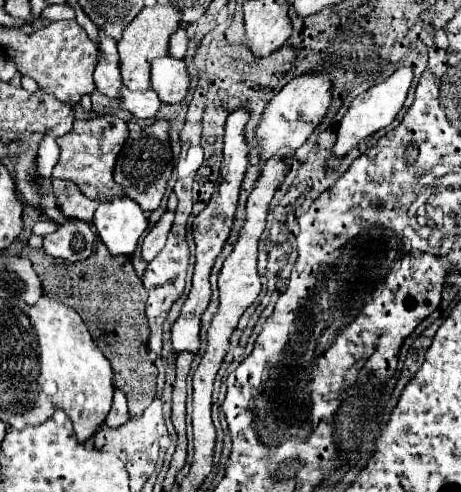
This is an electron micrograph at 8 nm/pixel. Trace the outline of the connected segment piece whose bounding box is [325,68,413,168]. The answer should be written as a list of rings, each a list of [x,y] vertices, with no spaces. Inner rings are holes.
[[[399,68],[395,70],[387,80],[383,82],[377,82],[375,86],[371,86],[369,90],[361,92],[347,108],[347,114],[343,116],[339,128],[337,128],[337,144],[333,146],[333,158],[327,160],[325,166],[329,168],[335,168],[339,166],[339,160],[353,148],[357,146],[363,138],[367,138],[369,134],[381,130],[381,128],[387,128],[395,116],[399,114],[399,110],[403,108],[403,102],[405,102],[405,96],[409,92],[409,86],[411,86],[411,80],[413,80],[413,70],[411,68]]]

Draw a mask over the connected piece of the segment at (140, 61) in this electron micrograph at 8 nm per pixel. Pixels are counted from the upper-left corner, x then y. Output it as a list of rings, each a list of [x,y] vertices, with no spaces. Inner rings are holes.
[[[155,4],[155,6],[145,6],[139,16],[133,18],[131,26],[123,30],[121,40],[117,42],[119,50],[119,72],[123,78],[123,84],[129,90],[147,90],[149,88],[149,68],[153,58],[167,56],[167,44],[169,36],[179,28],[181,14],[175,10],[171,4]]]

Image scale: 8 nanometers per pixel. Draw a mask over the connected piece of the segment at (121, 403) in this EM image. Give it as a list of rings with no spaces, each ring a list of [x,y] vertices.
[[[115,390],[115,398],[113,398],[113,406],[111,406],[111,412],[105,420],[107,426],[115,428],[115,426],[121,426],[123,422],[129,420],[129,414],[127,414],[127,400],[125,400],[125,394],[121,390]]]

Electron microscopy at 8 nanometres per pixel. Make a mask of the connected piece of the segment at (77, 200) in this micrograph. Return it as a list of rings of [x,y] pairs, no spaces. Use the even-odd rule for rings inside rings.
[[[53,180],[55,188],[61,190],[61,206],[65,206],[65,216],[67,218],[81,218],[85,222],[93,220],[93,212],[97,208],[97,200],[89,200],[79,192],[79,188],[73,182],[63,182],[63,180]],[[67,188],[67,192],[63,192]]]

